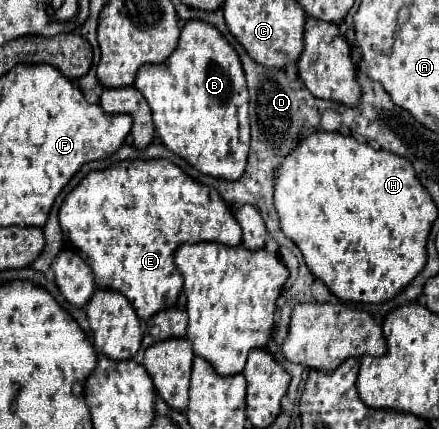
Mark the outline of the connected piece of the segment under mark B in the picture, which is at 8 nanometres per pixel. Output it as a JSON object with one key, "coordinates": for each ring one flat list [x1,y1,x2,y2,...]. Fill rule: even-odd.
{"coordinates":[[188,20,180,32,180,42,172,56,162,64,144,64,136,74,134,88,138,88,150,104,156,132,168,150,214,178,238,180,242,176,250,142,248,90,240,58,216,26,200,20]]}

